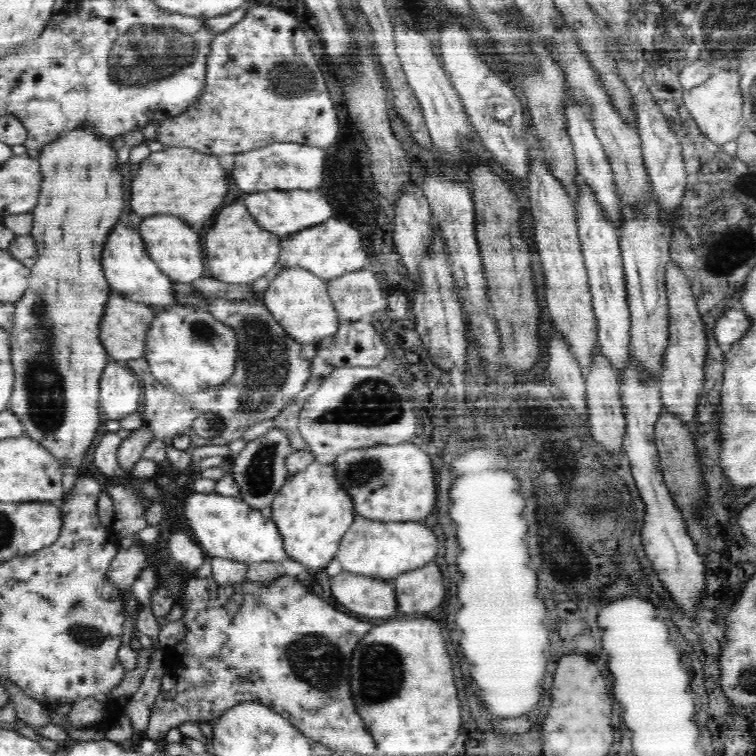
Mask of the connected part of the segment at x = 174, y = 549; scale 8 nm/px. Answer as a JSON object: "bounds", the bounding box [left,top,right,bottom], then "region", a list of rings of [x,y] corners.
{"bounds":[168,528,207,572],"region":[[[178,528],[168,538],[168,552],[172,558],[189,572],[194,572],[205,563],[207,554],[198,544],[193,534],[188,534],[184,528]]]}

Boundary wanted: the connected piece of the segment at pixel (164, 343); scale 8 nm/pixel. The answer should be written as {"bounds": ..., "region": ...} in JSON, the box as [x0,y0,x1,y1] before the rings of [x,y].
{"bounds":[145,304,240,397],"region":[[[179,304],[162,314],[156,314],[147,341],[145,360],[153,376],[180,397],[217,390],[235,376],[240,356],[238,331],[232,325],[216,319],[206,305]]]}

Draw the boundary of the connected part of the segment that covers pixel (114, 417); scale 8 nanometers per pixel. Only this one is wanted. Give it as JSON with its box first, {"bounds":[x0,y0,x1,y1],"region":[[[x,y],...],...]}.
{"bounds":[101,363,143,422],"region":[[[111,363],[101,381],[101,409],[104,421],[122,422],[132,416],[143,397],[141,381],[120,363]]]}

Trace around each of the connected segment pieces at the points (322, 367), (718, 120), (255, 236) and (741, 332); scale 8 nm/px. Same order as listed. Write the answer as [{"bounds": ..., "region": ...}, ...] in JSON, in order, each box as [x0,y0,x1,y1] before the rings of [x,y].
[{"bounds":[299,321,388,402],"region":[[[341,321],[340,330],[328,341],[318,344],[316,356],[314,356],[314,360],[310,360],[313,369],[312,379],[299,395],[301,402],[308,401],[334,372],[340,371],[342,368],[378,369],[380,364],[388,357],[383,336],[382,338],[380,336],[382,336],[380,325],[375,322],[344,323]]]},{"bounds":[683,68,746,145],"region":[[[722,68],[702,84],[683,90],[683,101],[691,116],[702,132],[719,145],[736,140],[746,127],[746,121],[743,120],[743,88],[740,84],[742,84],[742,72],[738,68]]]},{"bounds":[203,202,281,286],"region":[[[236,202],[234,206],[227,206],[214,219],[214,226],[206,234],[203,243],[210,278],[232,286],[248,286],[276,272],[281,239],[257,227],[244,204]]]},{"bounds":[716,308,754,347],"region":[[[743,308],[726,312],[718,324],[716,324],[716,337],[724,346],[732,347],[732,344],[742,342],[750,330],[754,328],[752,315],[746,313]]]}]

